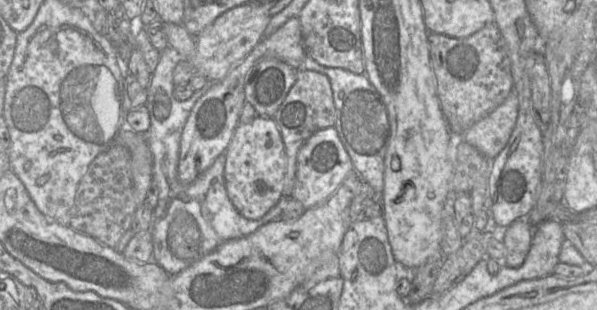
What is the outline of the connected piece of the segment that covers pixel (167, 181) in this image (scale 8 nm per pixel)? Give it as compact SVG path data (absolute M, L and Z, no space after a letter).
M170 46L161 54L159 63L152 73L148 98L145 106L150 115L150 129L146 140L153 156L153 180L159 189L158 205L153 212L151 234L153 257L170 276L177 275L203 257L214 251L221 243L248 236L263 225L282 219L288 197L282 196L278 203L261 219L244 218L230 201L225 186L225 152L219 155L195 182L184 185L178 177L180 142L185 124L197 100L207 93L217 82L208 80L206 84L185 101L174 97L173 72L181 56Z

